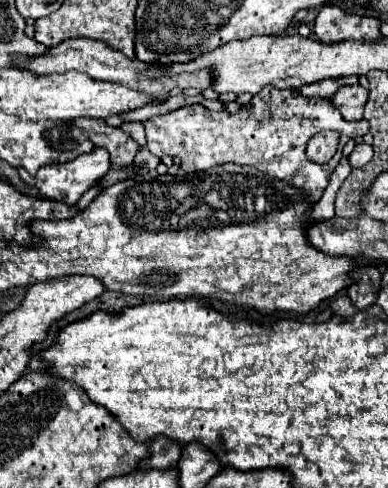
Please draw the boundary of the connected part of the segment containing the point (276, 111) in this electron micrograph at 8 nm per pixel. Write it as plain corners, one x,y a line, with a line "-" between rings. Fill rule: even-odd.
263,88
263,92
255,94
237,114
213,112
201,104
189,104
165,116
153,116
145,122
147,148
157,158
179,156
185,172
209,170
227,162
249,164
273,178
279,178
281,182
293,184
293,188
301,190
309,204
319,202
331,172
343,157
341,150
337,150
327,164
311,164
307,160
305,146
309,138
321,130
340,132
339,149
342,149
351,138
367,134
369,124
367,120
347,122
327,98
305,98
295,90
279,92
277,88

